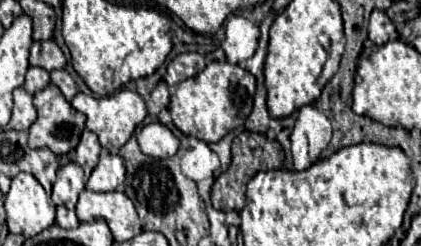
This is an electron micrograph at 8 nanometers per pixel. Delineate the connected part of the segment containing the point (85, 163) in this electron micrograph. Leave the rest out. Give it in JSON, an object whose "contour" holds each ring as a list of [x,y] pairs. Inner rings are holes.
{"contour":[[[85,129],[81,135],[81,141],[75,149],[75,163],[83,167],[85,175],[89,175],[95,169],[95,165],[99,161],[99,153],[101,153],[101,145],[97,141],[97,135],[93,135],[91,131]]]}

